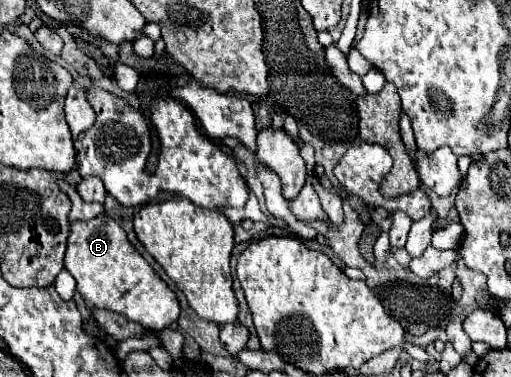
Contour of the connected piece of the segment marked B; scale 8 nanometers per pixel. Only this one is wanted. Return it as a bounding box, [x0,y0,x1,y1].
[64,213,180,331]

